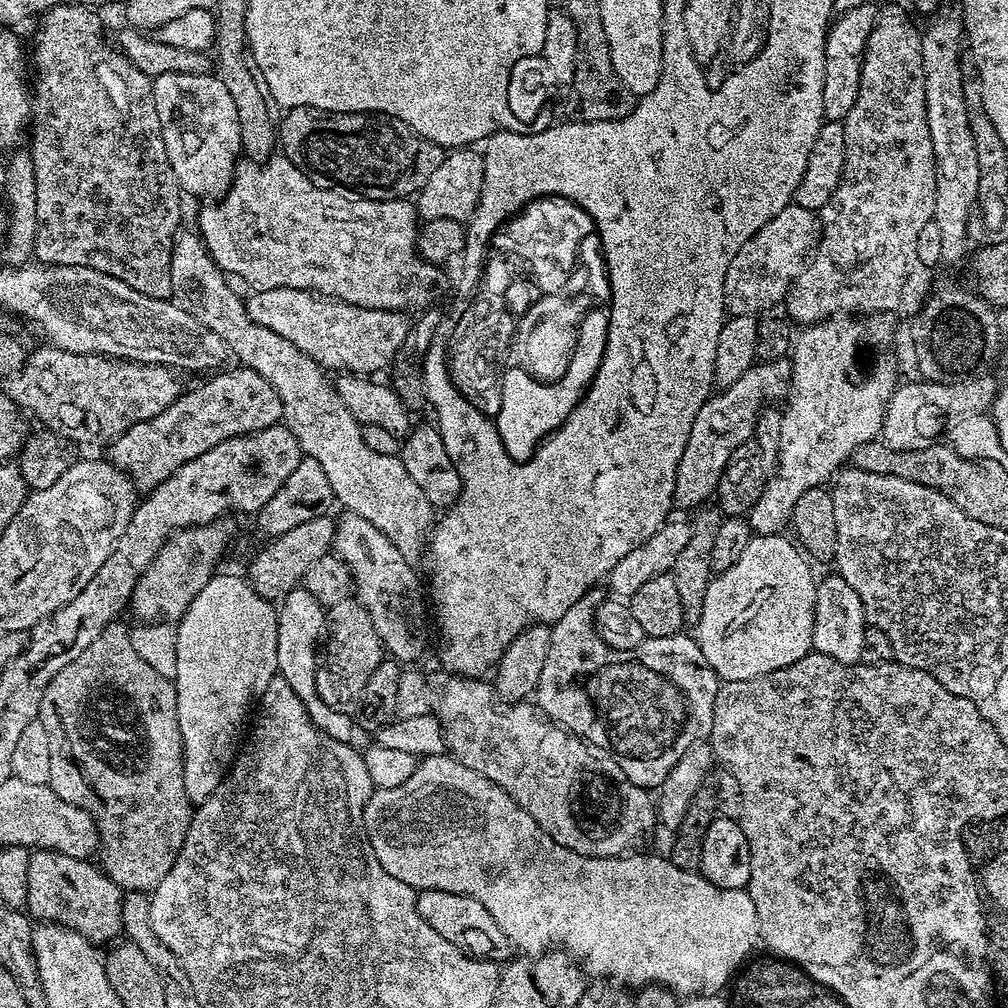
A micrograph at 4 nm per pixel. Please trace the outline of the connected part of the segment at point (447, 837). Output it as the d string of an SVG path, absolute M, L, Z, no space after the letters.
M450 754L425 756L417 763L414 774L410 774L410 778L402 782L402 786L375 789L364 807L364 834L368 843L372 845L374 858L378 858L386 874L406 882L417 890L425 888L446 890L482 902L482 906L490 910L490 918L498 922L502 934L506 934L509 945L516 947L517 944L521 948L519 950L521 953L535 958L549 950L563 950L575 957L589 977L603 978L608 982L615 981L632 990L649 984L658 984L661 988L675 992L677 997L687 998L700 993L712 994L717 990L724 990L720 989L724 987L727 989L741 965L753 955L752 947L760 940L758 910L754 908L754 902L748 891L738 888L718 889L704 876L682 870L674 866L671 859L665 857L663 860L660 856L636 856L640 854L583 856L574 850L566 850L566 846L558 846L558 842L554 842L554 838L550 838L550 834L546 834L546 830L542 830L542 826L538 826L538 822L534 822L534 818L530 818L530 814L526 814L526 810L522 810L522 806L518 806L514 798L510 798L510 794L494 786L494 782L482 778L482 774L470 770L470 766L462 766L462 762L458 762Z

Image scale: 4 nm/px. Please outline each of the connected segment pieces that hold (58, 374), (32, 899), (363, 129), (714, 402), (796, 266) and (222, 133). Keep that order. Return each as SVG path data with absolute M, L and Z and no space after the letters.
M43 347L27 357L24 367L15 376L3 381L2 390L33 421L41 420L44 423L41 425L47 431L64 436L77 446L107 445L130 430L130 426L146 422L166 410L166 406L173 404L182 391L182 385L176 381L177 373L162 364L133 364L130 360L117 360L99 354L64 352L61 348Z
M47 850L33 851L28 857L26 882L26 912L33 921L55 922L63 928L72 928L97 946L107 945L121 935L125 893L91 859L70 858L70 854Z
M289 108L283 113L284 121L278 124L278 144L282 155L290 158L304 176L310 178L319 188L333 190L355 190L365 200L402 200L412 198L442 166L446 155L439 144L422 138L410 126L390 116L366 112L323 112L317 108Z
M791 359L757 362L750 370L746 370L746 374L742 374L742 378L738 378L738 382L721 387L719 391L708 397L702 410L698 410L698 418L694 418L694 426L690 426L690 434L686 438L686 450L682 450L682 458L678 462L676 485L672 495L672 503L677 509L692 508L691 510L696 510L707 505L715 497L716 487L722 478L722 470L726 470L726 462L730 462L730 454L734 454L734 450L738 450L738 446L749 443L755 437L756 419L760 417L766 407L764 399L767 396L787 397L791 382Z
M795 202L788 204L782 214L770 218L738 254L734 254L734 262L730 262L730 270L726 270L726 282L724 283L724 306L728 316L755 316L768 314L775 306L783 305L784 297L788 295L792 281L805 267L810 253L818 243L818 216L817 213L798 206Z
M162 74L152 81L154 106L158 110L158 122L162 130L162 142L166 142L166 154L181 189L192 196L205 196L205 201L215 202L226 195L232 185L232 175L241 159L238 110L234 110L234 98L215 74Z

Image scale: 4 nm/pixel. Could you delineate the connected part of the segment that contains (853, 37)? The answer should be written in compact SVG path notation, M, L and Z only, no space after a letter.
M875 3L854 6L854 10L843 13L828 31L824 43L824 77L822 78L822 110L825 121L843 122L846 114L850 114L850 106L854 106L854 98L858 98L866 42L870 38L870 30L874 30L877 15L878 8Z

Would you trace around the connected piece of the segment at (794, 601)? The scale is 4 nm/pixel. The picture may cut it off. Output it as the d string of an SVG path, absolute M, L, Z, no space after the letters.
M784 534L753 535L742 558L738 558L730 570L708 583L700 621L694 626L694 639L721 681L758 678L762 674L782 670L782 666L790 666L790 662L798 662L798 658L813 651L812 631L818 580L812 577L808 569L809 561L805 553L786 537Z

